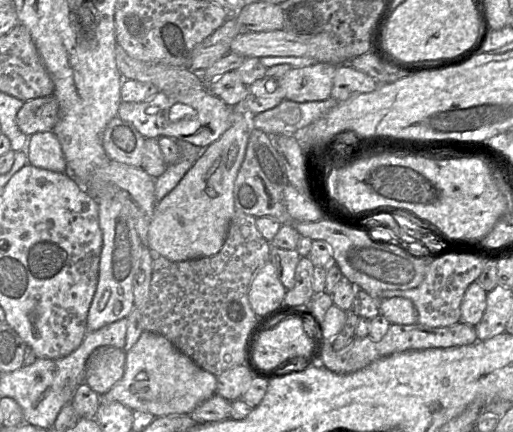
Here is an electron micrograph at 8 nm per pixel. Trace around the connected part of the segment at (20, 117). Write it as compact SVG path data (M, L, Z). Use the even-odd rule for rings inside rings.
M53 95L24 102L16 115L16 124L27 136L52 131L59 119L59 105Z

